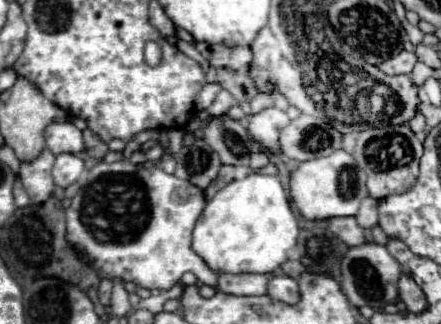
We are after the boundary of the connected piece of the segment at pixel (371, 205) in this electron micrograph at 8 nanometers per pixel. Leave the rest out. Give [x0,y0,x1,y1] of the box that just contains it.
[356,197,378,229]

